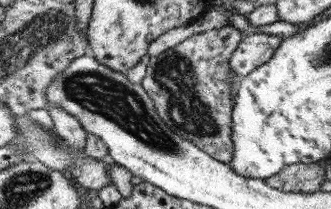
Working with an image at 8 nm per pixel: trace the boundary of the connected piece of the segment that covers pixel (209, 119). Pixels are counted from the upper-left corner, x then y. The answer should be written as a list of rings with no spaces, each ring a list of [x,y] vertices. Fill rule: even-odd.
[[[232,25],[194,34],[162,54],[150,57],[141,85],[150,95],[160,118],[212,158],[231,165],[232,86],[229,61],[244,34]]]

